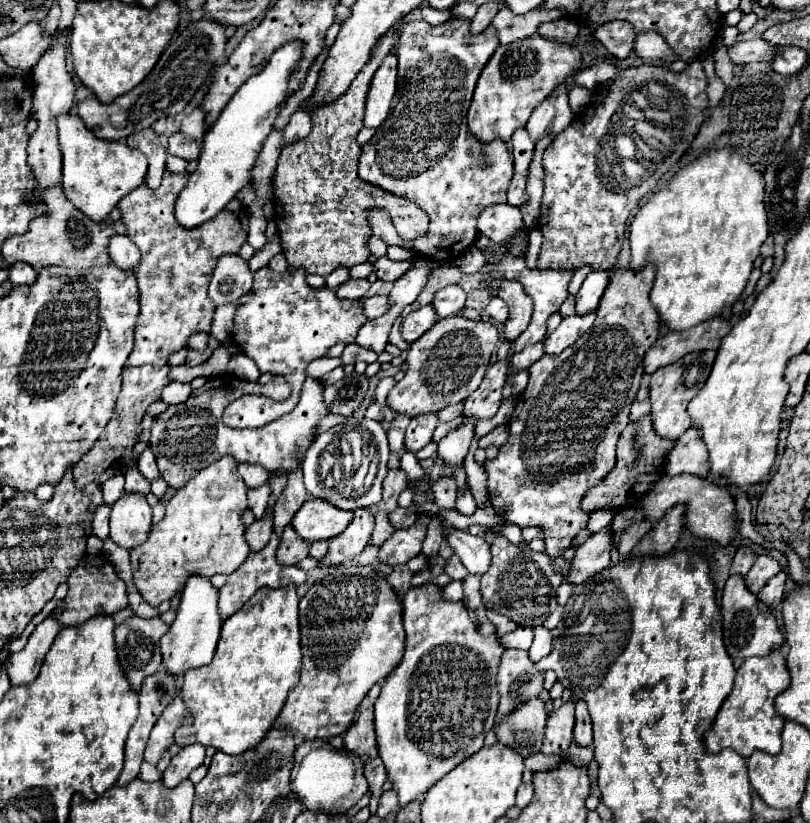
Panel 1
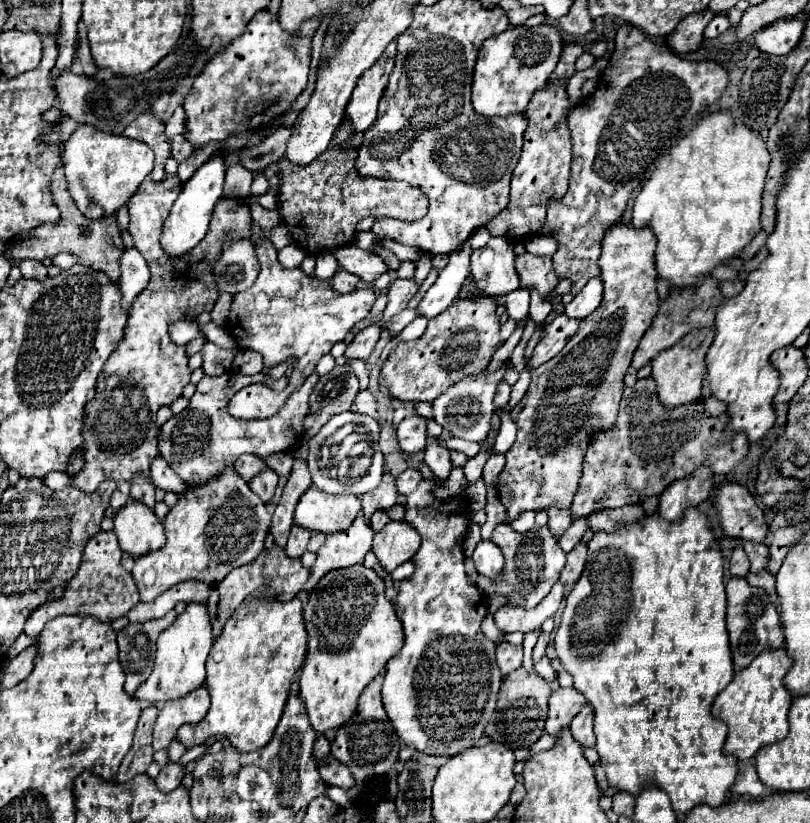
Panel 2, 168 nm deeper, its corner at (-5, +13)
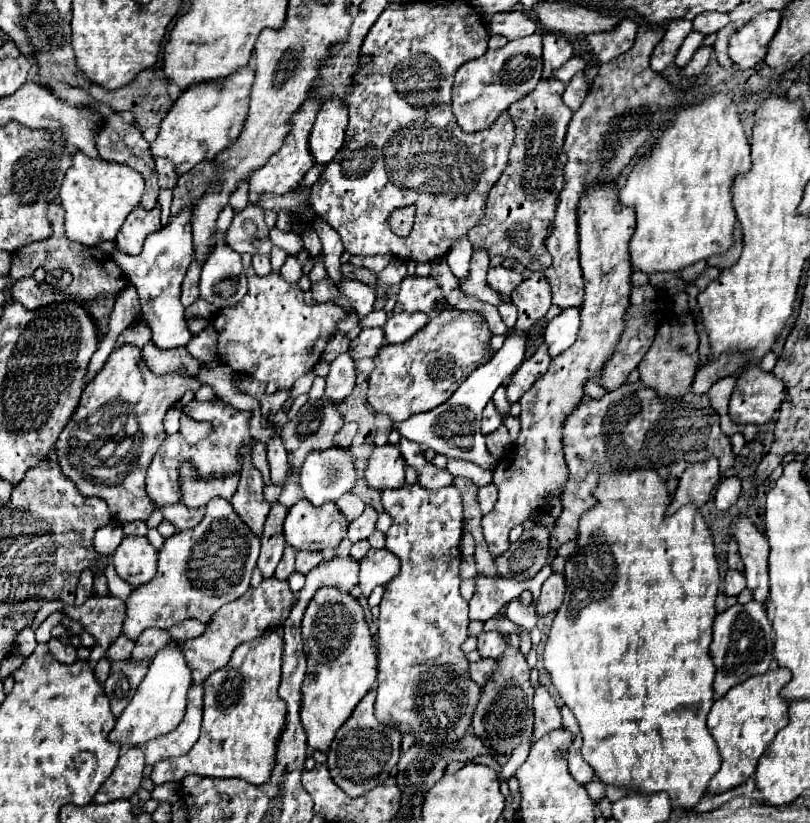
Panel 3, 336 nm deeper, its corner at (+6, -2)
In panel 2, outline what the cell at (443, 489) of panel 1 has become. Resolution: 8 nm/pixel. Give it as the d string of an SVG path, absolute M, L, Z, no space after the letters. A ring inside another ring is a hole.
M430 439L428 445L426 445L426 449L424 449L424 453L426 453L426 455L424 455L424 463L432 469L432 473L434 473L438 479L446 481L448 475L450 475L450 471L452 471L448 447L446 447L446 445L440 445L440 443L434 441L434 439Z

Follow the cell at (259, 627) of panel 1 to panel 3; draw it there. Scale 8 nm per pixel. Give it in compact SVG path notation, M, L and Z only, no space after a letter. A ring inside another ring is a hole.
M265 632L263 636L259 636L259 640L253 640L253 642L245 642L241 646L235 648L233 652L233 658L231 662L223 668L223 670L217 670L209 676L209 680L205 680L203 688L205 688L205 708L203 708L203 726L201 726L201 738L197 740L197 744L185 754L185 756L179 756L179 758L167 758L167 760L161 760L153 766L153 772L151 772L151 780L155 784L165 784L165 782L181 782L185 776L189 774L197 774L197 776L211 776L211 778L243 778L247 780L249 784L255 784L255 786L261 786L269 780L271 776L271 770L275 768L275 754L277 754L277 744L279 744L279 736L287 724L287 704L279 698L277 694L277 688L279 688L279 682L281 682L281 654L283 654L283 636L279 632Z

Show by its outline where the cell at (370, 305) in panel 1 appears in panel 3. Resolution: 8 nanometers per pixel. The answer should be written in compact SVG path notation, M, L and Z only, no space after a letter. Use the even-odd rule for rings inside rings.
M405 276L405 282L401 282L401 290L397 294L397 302L407 312L431 314L437 308L445 306L445 296L441 292L439 282L433 276Z

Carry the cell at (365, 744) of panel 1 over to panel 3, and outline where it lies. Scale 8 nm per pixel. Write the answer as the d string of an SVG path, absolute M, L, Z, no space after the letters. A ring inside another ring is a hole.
M369 690L353 710L351 718L339 728L327 752L327 766L333 782L351 798L359 798L369 790L373 790L377 784L381 784L381 780L387 780L389 772L399 762L401 732L397 728L389 728L381 724L375 718L373 704L375 704L375 690Z

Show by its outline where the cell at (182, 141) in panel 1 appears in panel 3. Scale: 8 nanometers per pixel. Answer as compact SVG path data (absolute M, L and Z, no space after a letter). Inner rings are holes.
M157 158L155 168L157 168L157 174L159 174L159 186L173 190L175 184L177 184L177 172L175 172L173 162L167 160L167 158Z

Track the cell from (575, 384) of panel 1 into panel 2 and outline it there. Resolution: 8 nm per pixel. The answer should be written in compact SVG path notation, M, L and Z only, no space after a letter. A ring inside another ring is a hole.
M624 223L614 225L604 241L602 241L602 255L598 259L602 281L604 281L604 299L598 309L580 321L580 329L576 335L566 343L566 347L552 357L552 361L536 367L532 371L532 381L522 397L522 409L516 419L518 437L506 453L506 465L498 475L498 497L508 511L506 521L512 521L522 511L540 511L546 509L554 537L560 539L562 533L572 523L572 497L580 483L582 473L582 459L592 443L592 437L604 429L612 429L618 417L618 405L624 391L624 375L632 365L632 357L636 353L636 345L640 337L644 337L648 325L652 325L658 313L658 293L656 293L656 237L650 229L636 231Z

